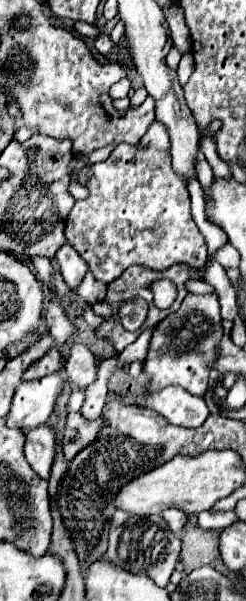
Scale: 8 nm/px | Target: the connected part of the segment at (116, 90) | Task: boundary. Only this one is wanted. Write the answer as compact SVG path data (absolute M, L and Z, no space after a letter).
M125 77L120 79L114 85L112 85L109 92L110 96L112 96L112 98L115 100L128 96L129 90L130 90L130 82Z

